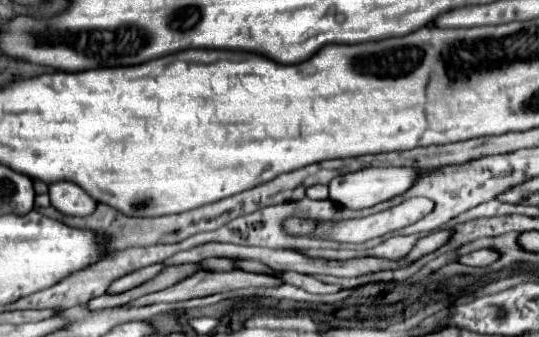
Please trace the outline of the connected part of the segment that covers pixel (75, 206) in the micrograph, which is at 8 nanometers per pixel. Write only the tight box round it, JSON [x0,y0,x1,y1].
[50,181,98,217]

